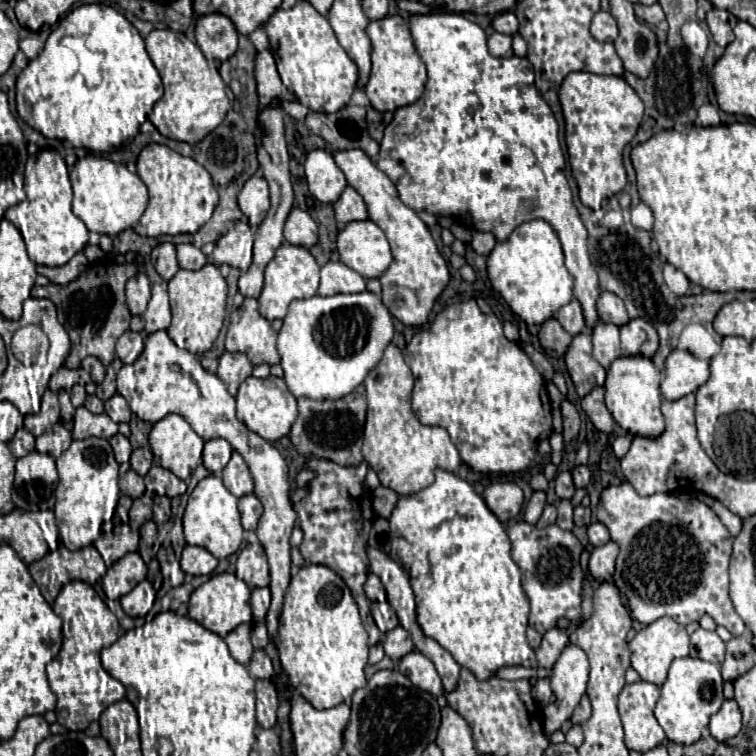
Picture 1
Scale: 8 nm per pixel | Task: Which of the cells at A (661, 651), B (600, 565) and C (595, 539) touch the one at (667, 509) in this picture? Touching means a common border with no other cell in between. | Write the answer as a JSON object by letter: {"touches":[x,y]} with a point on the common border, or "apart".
{"A":{"touches":[662,617]},"B":{"touches":[615,558]},"C":{"touches":[606,528]}}

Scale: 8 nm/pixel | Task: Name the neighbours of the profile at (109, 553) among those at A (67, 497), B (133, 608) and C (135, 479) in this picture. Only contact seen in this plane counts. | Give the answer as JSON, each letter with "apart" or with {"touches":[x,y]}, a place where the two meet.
{"A":{"touches":[115,507]},"B":"apart","C":{"touches":[127,495]}}

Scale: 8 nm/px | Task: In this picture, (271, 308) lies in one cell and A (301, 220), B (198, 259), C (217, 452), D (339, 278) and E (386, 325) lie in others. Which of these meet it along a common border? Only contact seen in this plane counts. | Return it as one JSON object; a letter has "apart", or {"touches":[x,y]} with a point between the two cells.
{"A":{"touches":[297,245]},"B":"apart","C":"apart","D":{"touches":[318,280]},"E":{"touches":[295,300]}}

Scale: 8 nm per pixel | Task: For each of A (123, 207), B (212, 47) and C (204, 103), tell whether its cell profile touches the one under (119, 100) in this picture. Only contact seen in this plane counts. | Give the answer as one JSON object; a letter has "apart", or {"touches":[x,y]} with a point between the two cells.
{"A":{"touches":[94,153]},"B":"apart","C":{"touches":[159,75]}}

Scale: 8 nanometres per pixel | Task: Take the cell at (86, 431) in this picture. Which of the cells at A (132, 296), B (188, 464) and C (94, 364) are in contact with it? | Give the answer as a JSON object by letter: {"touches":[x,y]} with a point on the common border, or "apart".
{"A":"apart","B":"apart","C":"apart"}

